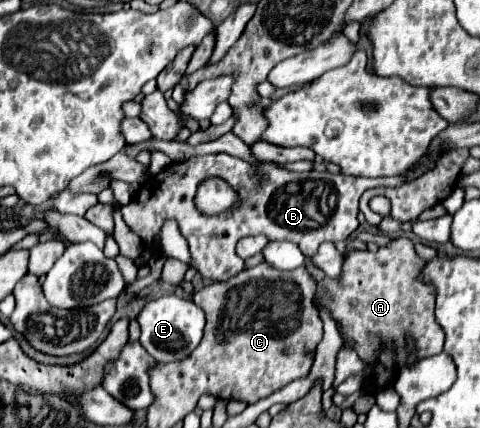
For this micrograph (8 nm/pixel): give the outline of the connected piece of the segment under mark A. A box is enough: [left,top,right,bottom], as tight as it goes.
[316,238,444,396]

